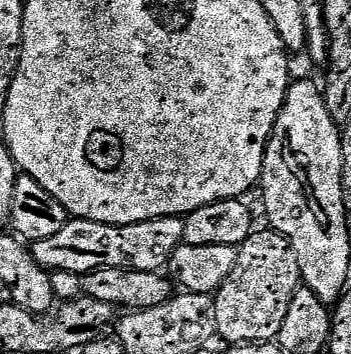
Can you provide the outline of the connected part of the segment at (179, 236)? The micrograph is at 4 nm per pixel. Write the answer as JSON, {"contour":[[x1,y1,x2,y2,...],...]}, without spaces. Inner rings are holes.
{"contour":[[172,215,151,221,139,221,135,225,103,225,86,219,70,218,55,233,55,237,43,237,43,241,31,244,33,259,50,273,70,271,74,277,85,275,100,267,123,267,127,271,156,271,168,264,177,247,185,242,184,218]]}

